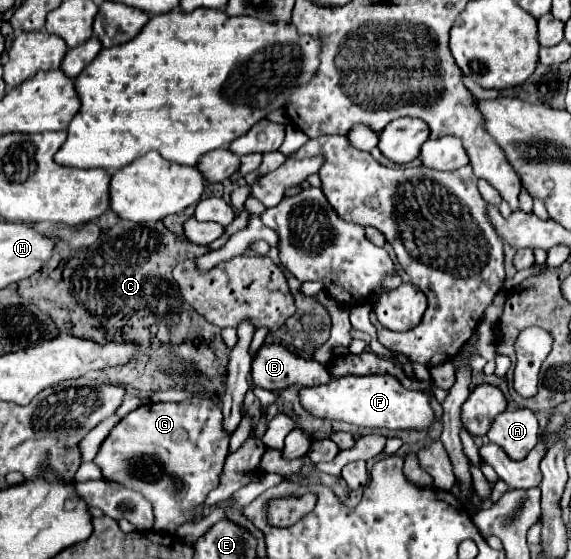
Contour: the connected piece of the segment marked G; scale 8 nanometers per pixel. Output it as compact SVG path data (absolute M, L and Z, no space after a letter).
M186 399L182 403L146 403L126 415L114 431L110 431L102 451L98 451L94 463L102 469L108 481L120 483L140 491L154 507L154 531L176 533L180 525L192 523L196 509L204 505L208 493L220 485L220 475L230 449L230 433L222 427L222 405L214 399Z

